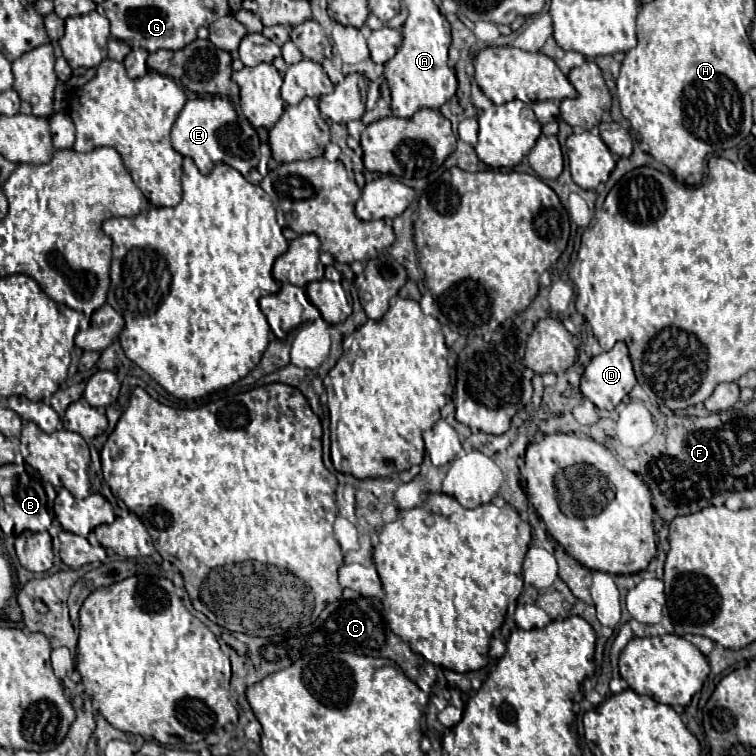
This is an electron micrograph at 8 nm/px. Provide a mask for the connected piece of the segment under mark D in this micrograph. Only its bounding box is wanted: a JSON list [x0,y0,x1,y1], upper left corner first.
[580,343,636,409]

